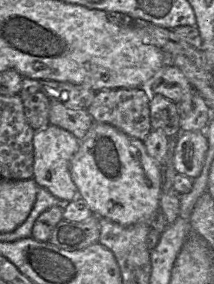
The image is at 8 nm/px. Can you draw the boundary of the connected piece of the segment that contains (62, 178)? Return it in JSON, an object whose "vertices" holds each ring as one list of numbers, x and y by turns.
{"vertices":[[49,124,35,131,33,137,34,175,33,179,43,188,50,191,63,204,74,199,80,199,76,185,74,184,69,166,74,154,78,151,80,140,69,131]]}

